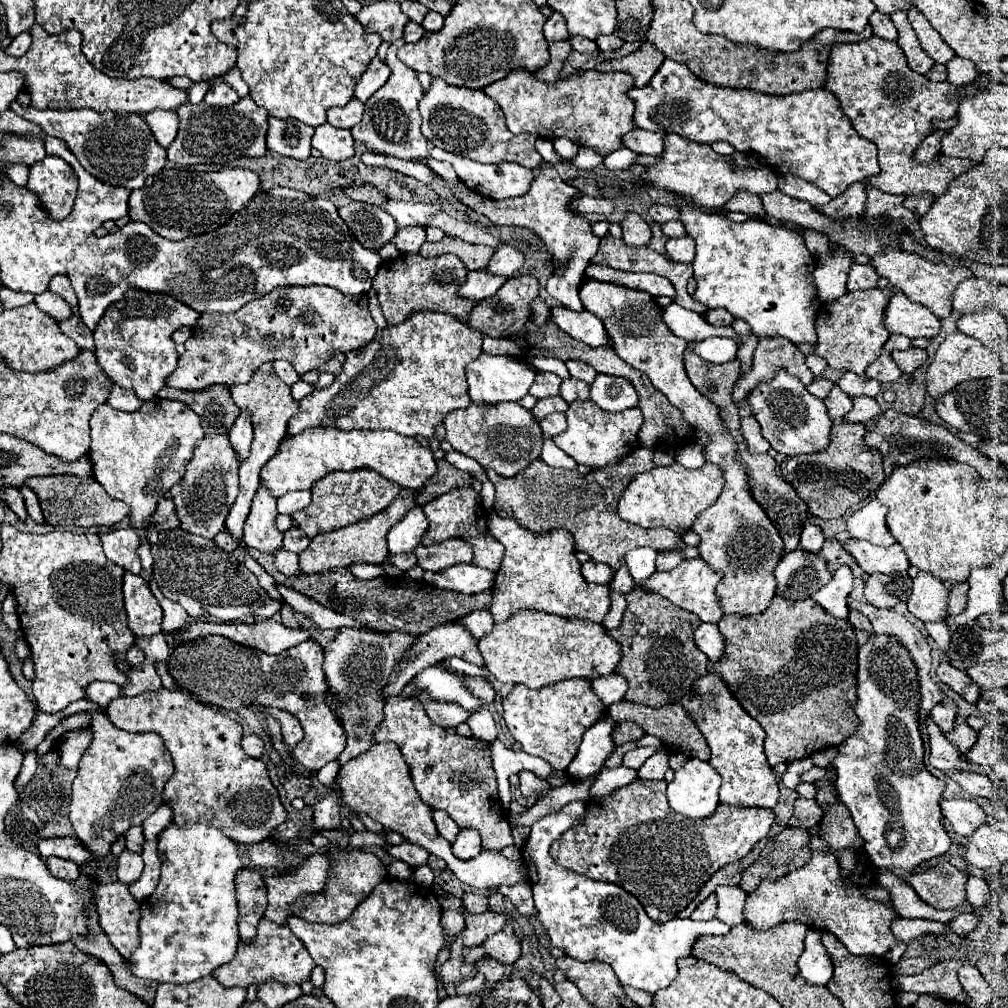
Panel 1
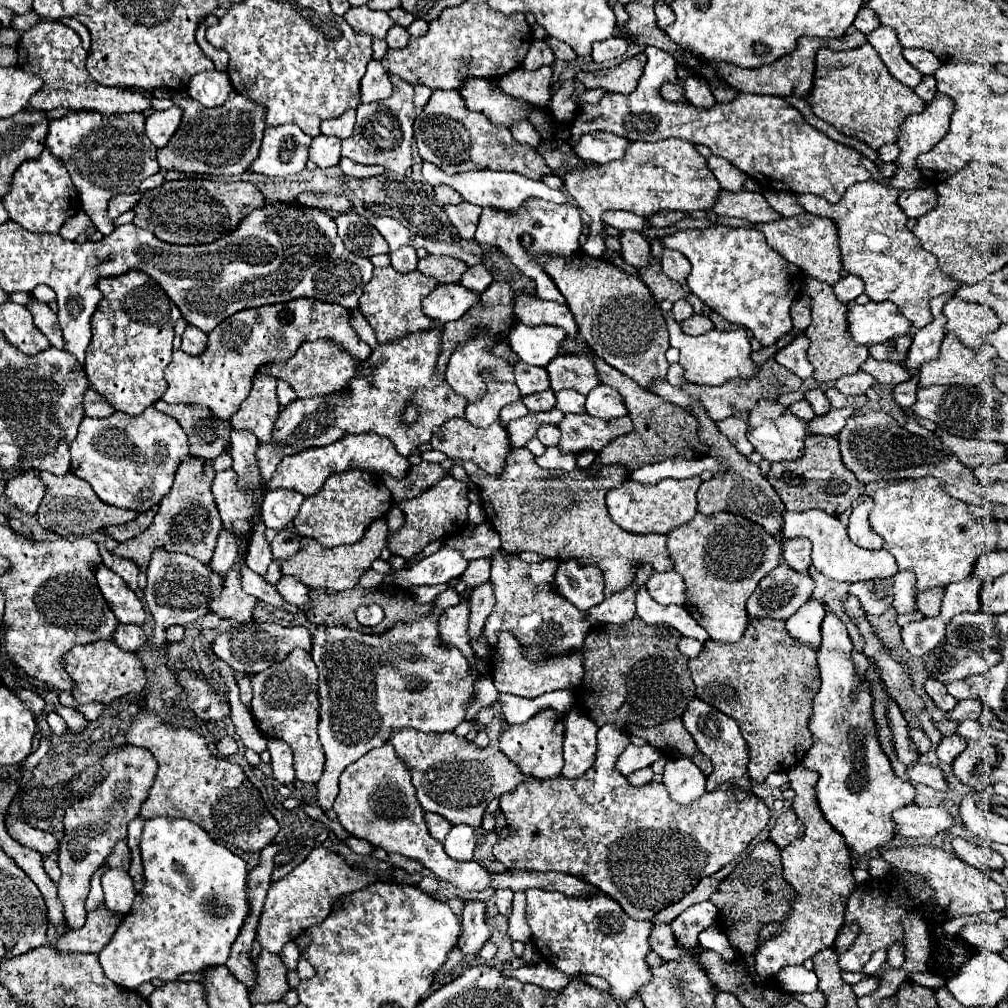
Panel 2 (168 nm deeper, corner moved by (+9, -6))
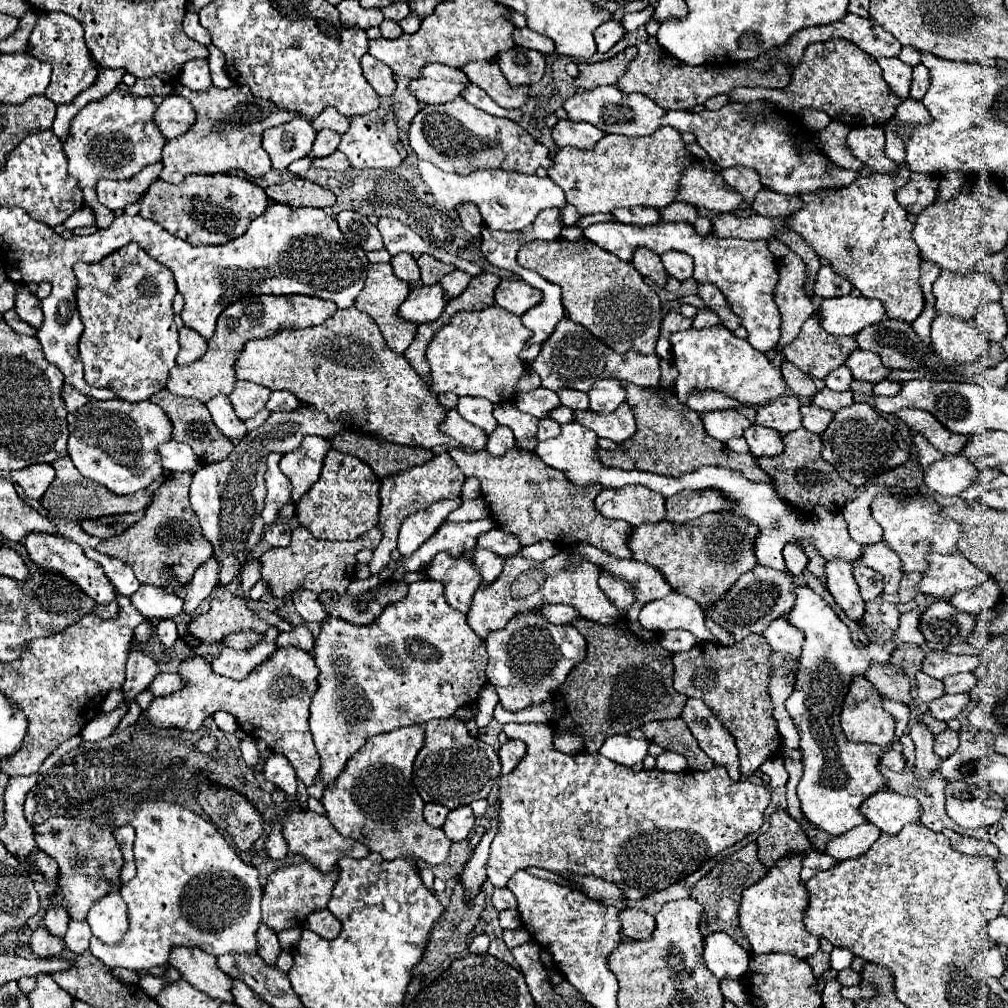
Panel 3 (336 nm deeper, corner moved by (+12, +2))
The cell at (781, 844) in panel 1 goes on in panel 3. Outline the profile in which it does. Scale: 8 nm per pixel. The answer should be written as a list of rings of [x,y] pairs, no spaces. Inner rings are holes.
[[[751,842],[747,844],[745,848],[741,848],[739,852],[731,854],[729,858],[717,862],[711,872],[707,872],[693,888],[691,888],[691,896],[693,900],[697,900],[701,906],[703,906],[703,916],[699,920],[699,930],[701,930],[701,936],[705,938],[707,934],[711,932],[725,932],[729,934],[743,950],[749,952],[749,942],[747,938],[743,936],[743,932],[739,930],[739,902],[741,902],[741,892],[759,882],[763,876],[767,874],[765,866],[759,862],[757,858],[757,844]]]

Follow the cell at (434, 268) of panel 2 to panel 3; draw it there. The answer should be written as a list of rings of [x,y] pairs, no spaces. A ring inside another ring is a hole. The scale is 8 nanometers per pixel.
[[[429,254],[419,256],[419,258],[417,258],[417,264],[419,264],[419,268],[421,268],[421,282],[423,282],[425,286],[437,284],[439,278],[443,278],[443,276],[449,274],[449,272],[453,272],[451,266],[435,260],[435,258],[429,256]]]

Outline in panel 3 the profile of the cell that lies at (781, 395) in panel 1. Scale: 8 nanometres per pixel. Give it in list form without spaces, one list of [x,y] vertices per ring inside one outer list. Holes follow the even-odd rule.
[[[757,424],[749,426],[743,434],[743,438],[749,444],[749,452],[759,458],[759,456],[775,456],[783,452],[783,442],[781,442],[781,434],[775,434],[767,428],[761,428]]]

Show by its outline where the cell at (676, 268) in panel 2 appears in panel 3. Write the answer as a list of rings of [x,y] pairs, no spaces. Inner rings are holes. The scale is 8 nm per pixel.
[[[667,252],[661,256],[661,260],[665,270],[679,282],[693,276],[693,258],[687,256],[685,252]]]

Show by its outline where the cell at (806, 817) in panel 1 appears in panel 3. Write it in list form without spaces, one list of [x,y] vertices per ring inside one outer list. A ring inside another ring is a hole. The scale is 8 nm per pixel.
[[[785,810],[771,814],[769,830],[759,834],[757,848],[759,848],[759,862],[771,870],[775,862],[789,854],[803,854],[811,846],[809,838],[803,834],[799,822],[795,822]]]

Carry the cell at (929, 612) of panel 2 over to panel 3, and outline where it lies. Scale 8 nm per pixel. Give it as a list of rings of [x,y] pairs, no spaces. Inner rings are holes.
[[[909,572],[909,574],[901,576],[899,592],[897,592],[897,602],[909,602],[915,596],[919,596],[919,594],[915,594],[915,582],[919,582],[919,572]]]

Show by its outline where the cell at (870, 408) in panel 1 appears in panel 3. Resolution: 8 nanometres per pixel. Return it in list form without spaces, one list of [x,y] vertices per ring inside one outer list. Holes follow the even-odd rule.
[[[815,404],[801,406],[801,414],[803,414],[803,428],[807,428],[809,432],[815,432],[815,434],[821,434],[833,418],[833,412],[819,410],[819,406],[815,406]]]

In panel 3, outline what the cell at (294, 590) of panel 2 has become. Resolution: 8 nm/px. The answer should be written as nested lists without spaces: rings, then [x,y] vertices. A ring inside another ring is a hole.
[[[299,590],[299,594],[293,594],[293,604],[295,604],[299,616],[307,622],[319,622],[321,624],[329,618],[329,614],[325,612],[317,594],[311,594],[309,590]]]

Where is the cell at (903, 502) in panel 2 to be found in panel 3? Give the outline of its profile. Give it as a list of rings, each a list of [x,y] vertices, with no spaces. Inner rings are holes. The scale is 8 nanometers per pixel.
[[[919,494],[919,498],[911,498],[911,502],[899,502],[899,498],[879,496],[871,506],[873,518],[883,528],[883,540],[897,552],[901,558],[903,572],[923,572],[927,566],[925,556],[931,552],[939,554],[953,554],[957,540],[959,540],[959,524],[951,518],[943,518],[939,514],[939,506]]]

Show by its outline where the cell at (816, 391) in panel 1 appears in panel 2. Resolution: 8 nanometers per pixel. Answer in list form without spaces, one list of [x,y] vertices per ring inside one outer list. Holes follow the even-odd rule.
[[[802,398],[802,400],[798,400],[798,402],[794,402],[792,406],[790,406],[790,410],[798,416],[798,418],[802,418],[802,420],[812,420],[816,414],[814,414],[814,410],[812,410],[812,406],[810,406],[810,402],[806,400],[806,398]]]

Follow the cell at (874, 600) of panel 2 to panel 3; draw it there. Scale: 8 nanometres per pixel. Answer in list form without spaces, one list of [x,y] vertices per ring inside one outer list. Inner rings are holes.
[[[855,566],[853,568],[853,578],[857,580],[859,590],[861,590],[861,598],[865,602],[875,600],[877,596],[881,596],[883,578],[879,578],[879,574],[875,574],[873,570],[867,570],[867,566]]]

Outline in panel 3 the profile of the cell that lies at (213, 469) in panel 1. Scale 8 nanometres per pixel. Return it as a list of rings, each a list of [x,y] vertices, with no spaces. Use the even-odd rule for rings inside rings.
[[[167,474],[163,486],[153,496],[149,510],[145,510],[145,516],[123,536],[99,542],[95,550],[129,564],[141,584],[167,586],[169,580],[165,576],[165,568],[169,568],[175,580],[185,586],[193,578],[195,570],[213,556],[211,544],[201,536],[199,522],[195,522],[195,514],[191,514],[189,484],[191,474]]]

